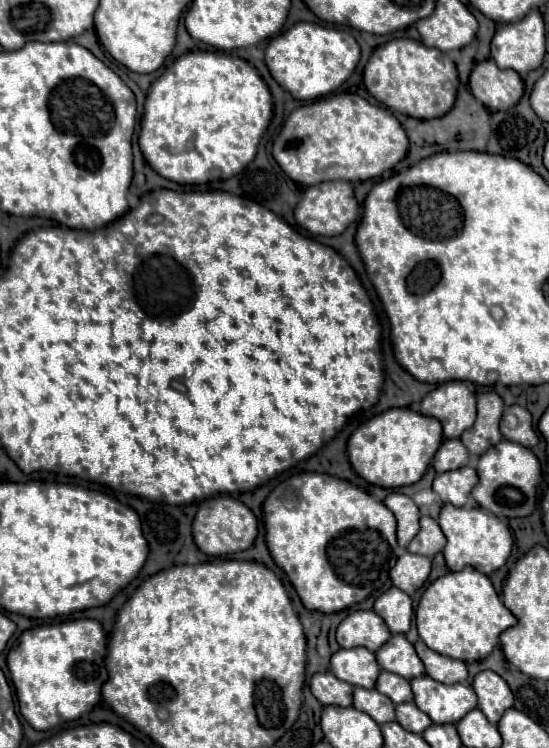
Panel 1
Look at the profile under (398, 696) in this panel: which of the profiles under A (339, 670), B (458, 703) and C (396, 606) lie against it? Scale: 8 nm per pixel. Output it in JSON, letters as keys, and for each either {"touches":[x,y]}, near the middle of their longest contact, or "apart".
{"A":{"touches":[376,679]},"B":{"touches":[412,691]},"C":"apart"}

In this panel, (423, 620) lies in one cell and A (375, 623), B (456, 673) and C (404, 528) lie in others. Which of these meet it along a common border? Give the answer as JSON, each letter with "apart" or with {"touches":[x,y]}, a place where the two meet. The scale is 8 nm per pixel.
{"A":"apart","B":{"touches":[442,653]},"C":"apart"}

